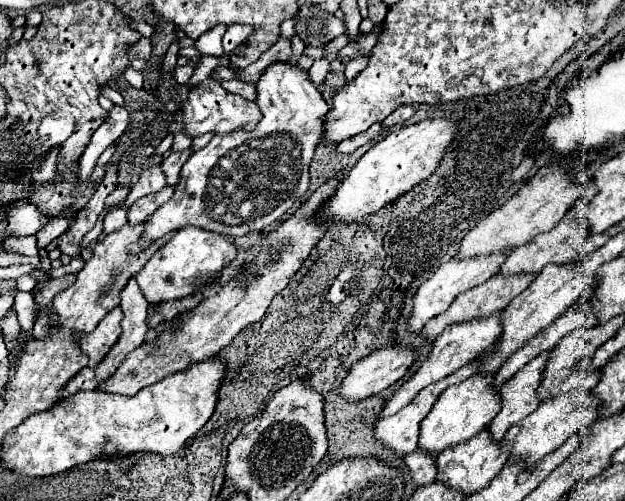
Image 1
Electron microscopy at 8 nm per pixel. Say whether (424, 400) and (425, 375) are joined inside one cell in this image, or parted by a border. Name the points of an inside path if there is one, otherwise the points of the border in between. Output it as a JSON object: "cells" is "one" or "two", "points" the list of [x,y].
{"cells":"two","points":[[376,421],[397,414],[399,410],[410,404],[423,388],[443,378],[447,378],[447,376],[460,370],[463,366],[473,363]]}

